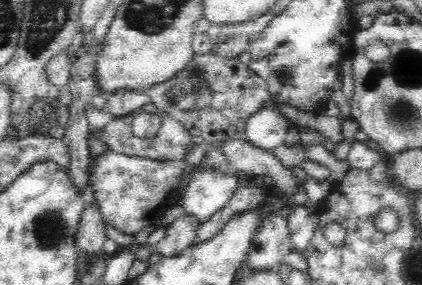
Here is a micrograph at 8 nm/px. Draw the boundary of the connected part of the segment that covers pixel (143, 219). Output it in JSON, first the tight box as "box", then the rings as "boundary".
{"box":[89,150,188,234],"boundary":[[[106,150],[89,164],[89,183],[96,203],[100,205],[104,221],[122,234],[138,234],[148,224],[162,216],[171,207],[179,187],[181,174],[188,162],[166,162],[136,156],[126,156]]]}

